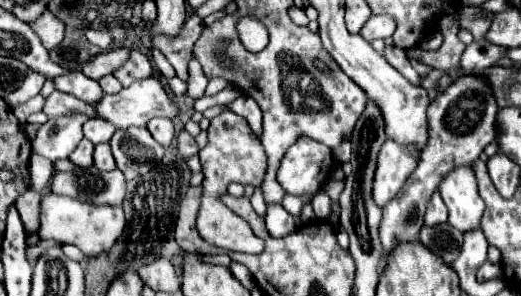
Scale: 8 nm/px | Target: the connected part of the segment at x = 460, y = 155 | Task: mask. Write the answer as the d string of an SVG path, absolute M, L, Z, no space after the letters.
M476 77L456 79L446 91L442 91L428 107L428 129L430 137L422 149L420 163L406 179L406 185L384 207L384 217L380 223L380 241L384 247L384 259L396 241L416 241L418 231L424 225L424 211L430 195L436 191L438 181L454 169L454 165L472 165L482 149L496 139L496 113L498 105L490 93L490 87Z

